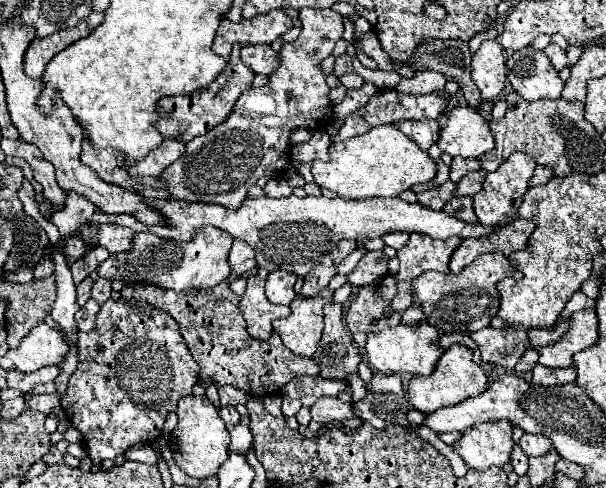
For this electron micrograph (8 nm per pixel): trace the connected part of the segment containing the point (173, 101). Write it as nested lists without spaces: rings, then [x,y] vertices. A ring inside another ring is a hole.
[[[235,44],[227,68],[217,76],[217,80],[213,80],[213,84],[207,90],[195,92],[191,96],[167,96],[157,102],[157,106],[165,112],[165,116],[161,116],[155,122],[155,128],[157,128],[157,132],[161,132],[163,138],[177,138],[181,142],[189,142],[195,136],[201,136],[201,134],[213,130],[217,124],[221,124],[229,116],[229,112],[233,110],[233,104],[237,102],[241,92],[251,88],[253,76],[255,76],[253,70],[249,70],[249,68],[245,68],[245,64],[241,64],[239,50],[241,50],[241,46]]]

